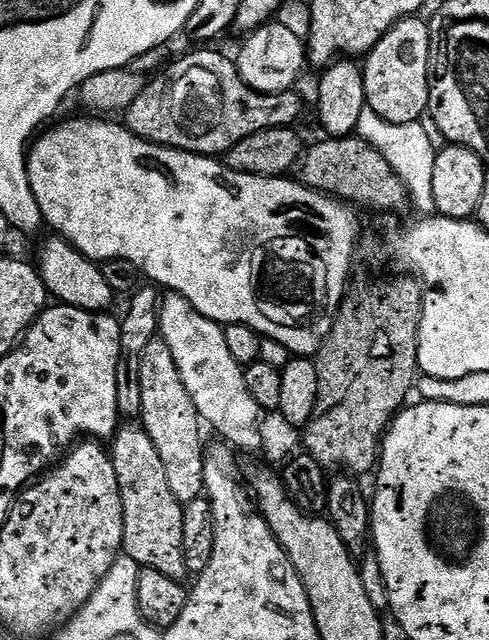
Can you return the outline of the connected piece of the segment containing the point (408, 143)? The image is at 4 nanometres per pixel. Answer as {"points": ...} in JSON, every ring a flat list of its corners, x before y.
{"points":[[366,107,361,110,361,118,357,121,354,135,369,146,373,146,373,150,377,150,377,154,381,154,381,158,385,158,385,162,389,162,389,166,393,166,393,174,397,174,397,178,401,178,410,201,420,208,420,213,435,212,433,162,436,151,429,142,429,137,425,134,422,124,419,122,405,122,404,124,385,122,385,118,381,118,381,114,377,114,377,110]]}

